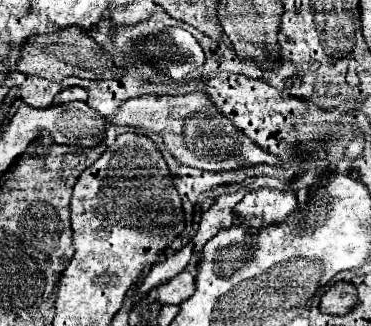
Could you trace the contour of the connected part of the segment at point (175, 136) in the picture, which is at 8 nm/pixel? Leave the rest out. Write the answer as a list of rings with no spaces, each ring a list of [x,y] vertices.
[[[192,91],[186,95],[144,95],[138,99],[128,99],[122,103],[114,119],[108,119],[120,125],[138,127],[138,131],[154,131],[158,133],[168,151],[184,165],[210,169],[210,171],[230,171],[244,169],[258,163],[282,165],[282,161],[260,149],[254,141],[250,141],[232,121],[222,115],[212,99],[204,91]]]

